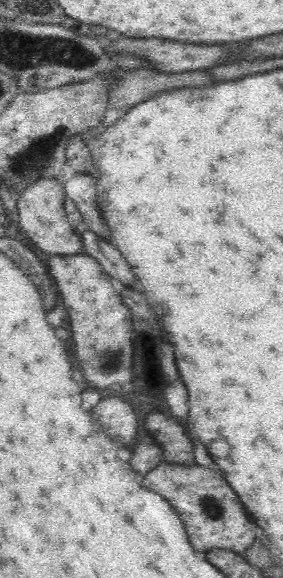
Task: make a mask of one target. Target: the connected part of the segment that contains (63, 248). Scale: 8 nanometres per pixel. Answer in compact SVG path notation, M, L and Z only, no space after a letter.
M55 176L40 177L33 180L20 191L17 200L17 217L19 227L25 231L31 241L51 255L75 255L83 253L83 242L80 232L72 228L65 211L66 191L64 180Z

